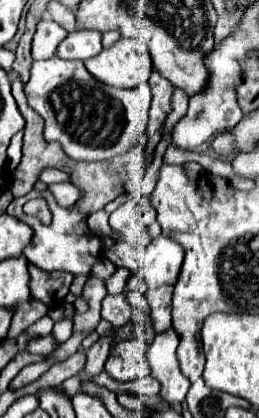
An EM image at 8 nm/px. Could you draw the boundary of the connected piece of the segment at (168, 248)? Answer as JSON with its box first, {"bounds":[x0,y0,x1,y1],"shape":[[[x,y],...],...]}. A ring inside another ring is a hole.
{"bounds":[136,235,184,289],"shape":[[[160,235],[148,245],[146,257],[136,275],[144,279],[148,289],[174,285],[178,281],[178,271],[182,269],[182,263],[184,249],[172,239]]]}

